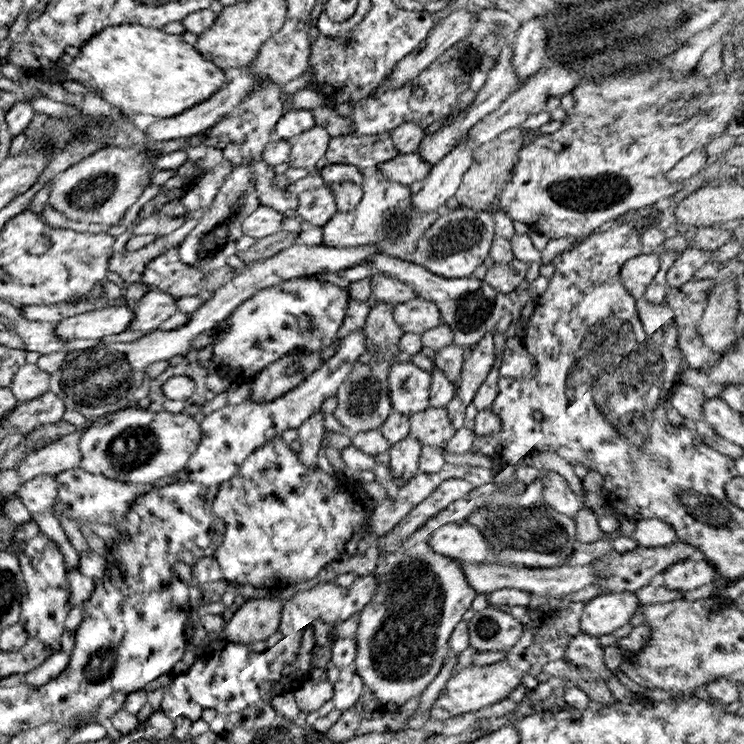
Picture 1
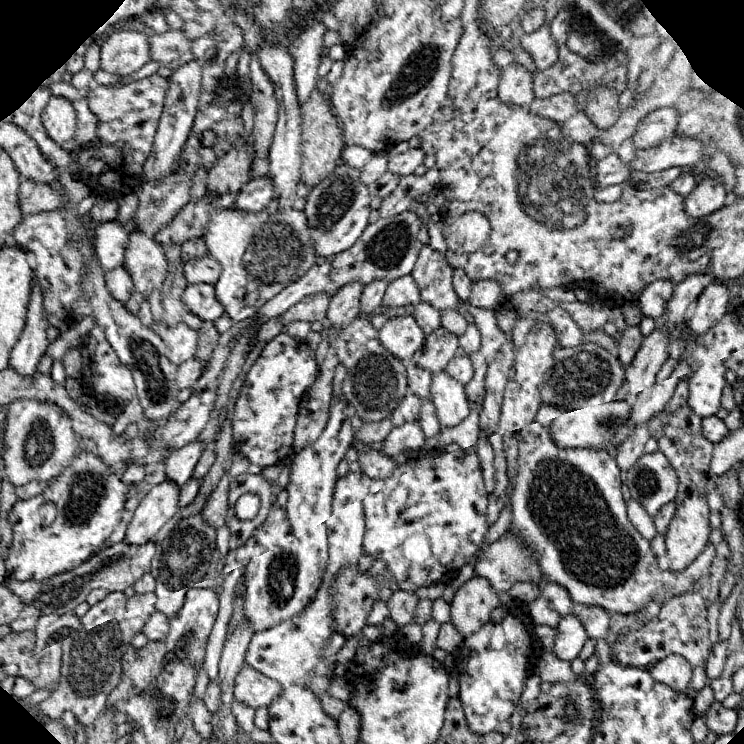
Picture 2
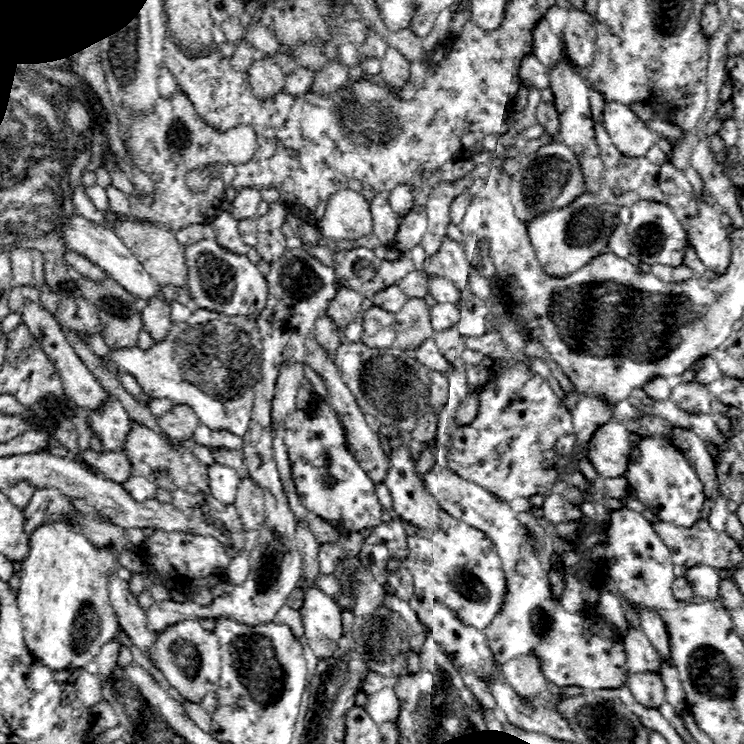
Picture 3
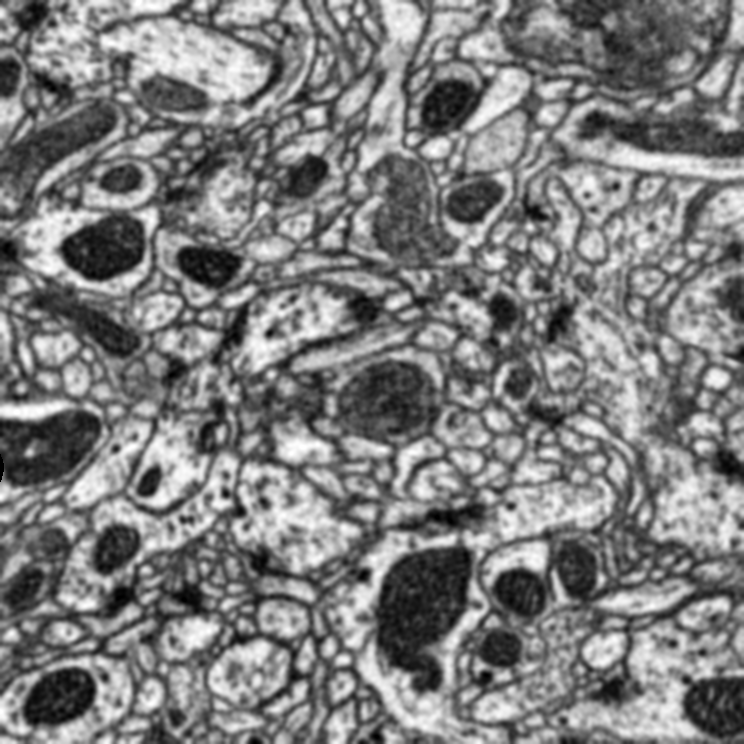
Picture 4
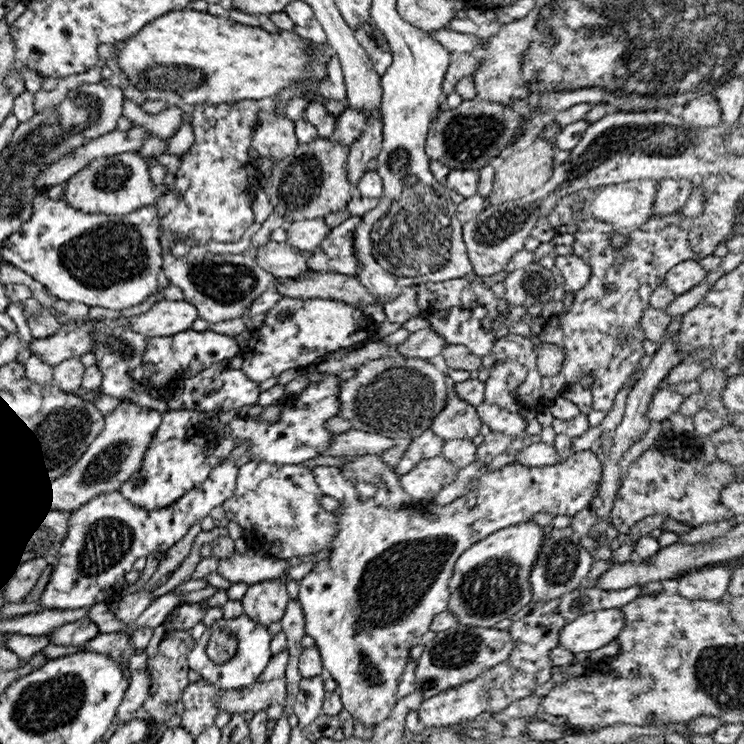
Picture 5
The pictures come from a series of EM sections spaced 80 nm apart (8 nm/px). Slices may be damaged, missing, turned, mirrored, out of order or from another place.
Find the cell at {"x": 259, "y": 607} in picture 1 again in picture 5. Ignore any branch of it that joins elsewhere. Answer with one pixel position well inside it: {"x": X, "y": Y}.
{"x": 265, "y": 603}

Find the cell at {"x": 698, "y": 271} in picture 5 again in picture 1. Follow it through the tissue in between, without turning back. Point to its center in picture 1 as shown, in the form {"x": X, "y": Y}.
{"x": 636, "y": 273}

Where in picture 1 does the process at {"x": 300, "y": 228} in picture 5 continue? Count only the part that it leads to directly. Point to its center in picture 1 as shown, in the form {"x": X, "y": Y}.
{"x": 264, "y": 221}

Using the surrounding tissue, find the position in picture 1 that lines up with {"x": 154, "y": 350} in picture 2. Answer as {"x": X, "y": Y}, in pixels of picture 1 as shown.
{"x": 247, "y": 210}

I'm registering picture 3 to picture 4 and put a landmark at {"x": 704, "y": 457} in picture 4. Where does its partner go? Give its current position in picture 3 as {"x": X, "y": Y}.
{"x": 426, "y": 81}

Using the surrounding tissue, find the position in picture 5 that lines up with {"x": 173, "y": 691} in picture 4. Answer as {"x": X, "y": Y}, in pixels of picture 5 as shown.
{"x": 161, "y": 680}

